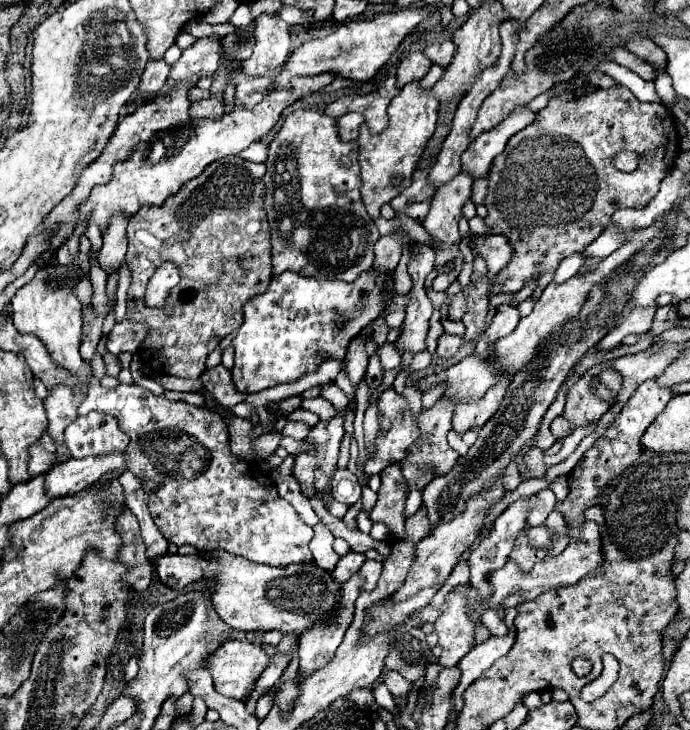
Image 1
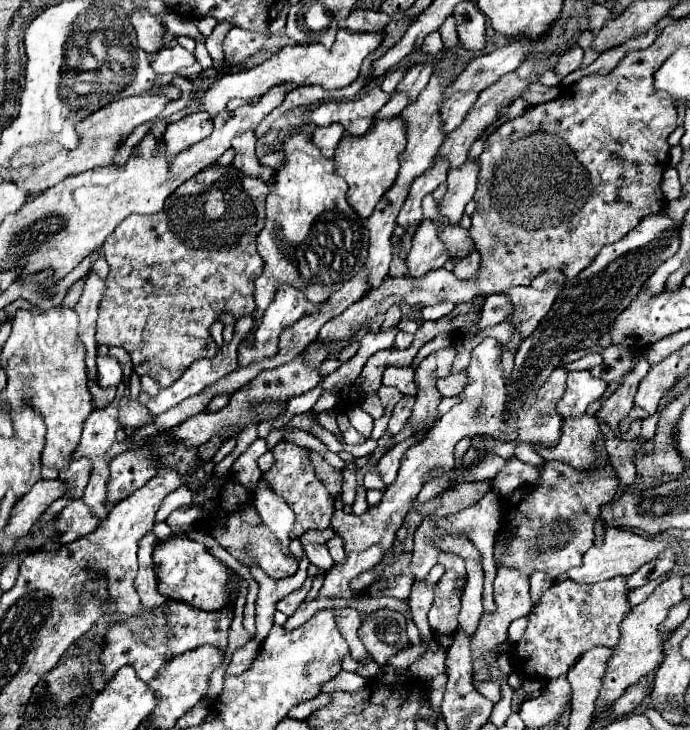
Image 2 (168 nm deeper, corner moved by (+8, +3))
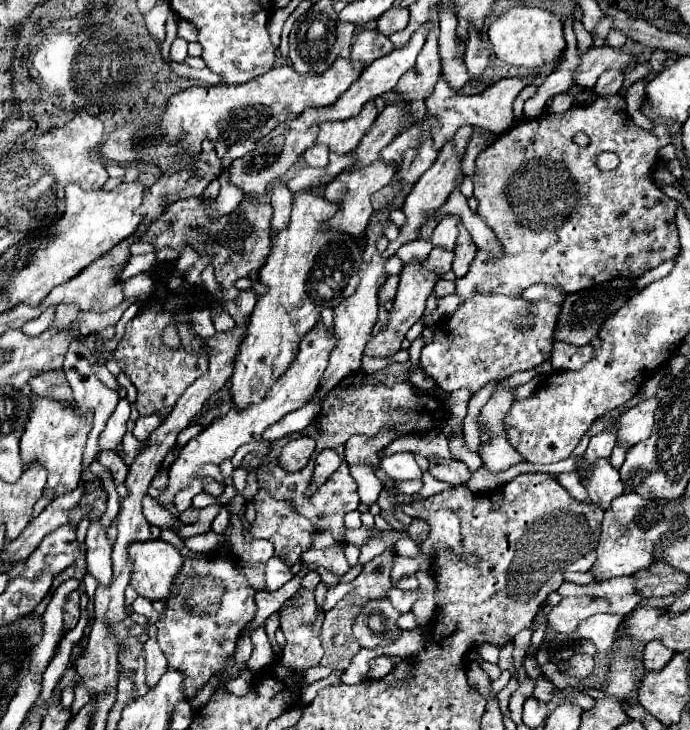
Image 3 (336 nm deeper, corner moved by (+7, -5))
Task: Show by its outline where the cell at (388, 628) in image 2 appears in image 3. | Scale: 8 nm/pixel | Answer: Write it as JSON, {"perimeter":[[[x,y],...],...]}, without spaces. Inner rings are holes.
{"perimeter":[[[370,599],[354,619],[352,631],[356,641],[368,649],[390,645],[400,635],[400,627],[396,625],[398,617],[400,613],[388,599]]]}

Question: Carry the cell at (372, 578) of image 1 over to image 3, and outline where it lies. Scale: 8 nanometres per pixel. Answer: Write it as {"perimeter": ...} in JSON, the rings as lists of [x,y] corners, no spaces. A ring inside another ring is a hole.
{"perimeter":[[[338,583],[334,589],[330,587],[328,589],[328,593],[326,593],[326,599],[324,599],[324,605],[322,605],[322,609],[324,611],[330,611],[346,593],[350,593],[352,591],[352,585],[350,583]]]}

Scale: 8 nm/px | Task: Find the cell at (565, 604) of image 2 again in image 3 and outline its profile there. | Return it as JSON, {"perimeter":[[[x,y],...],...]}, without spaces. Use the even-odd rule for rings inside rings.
{"perimeter":[[[564,597],[560,605],[550,611],[548,625],[564,635],[570,635],[584,619],[594,613],[608,613],[608,601],[592,597]]]}

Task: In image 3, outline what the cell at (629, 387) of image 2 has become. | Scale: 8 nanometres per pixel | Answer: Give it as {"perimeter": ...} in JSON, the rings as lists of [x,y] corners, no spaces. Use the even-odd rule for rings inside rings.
{"perimeter":[[[618,425],[610,427],[608,431],[604,431],[604,433],[600,433],[600,435],[590,439],[590,445],[586,449],[588,461],[596,461],[600,457],[610,457],[612,449],[616,445],[616,429],[618,429]]]}

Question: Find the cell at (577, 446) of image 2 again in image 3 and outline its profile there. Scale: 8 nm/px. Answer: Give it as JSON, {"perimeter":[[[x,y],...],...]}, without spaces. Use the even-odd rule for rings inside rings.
{"perimeter":[[[584,459],[578,465],[578,475],[586,475],[584,487],[590,493],[590,499],[594,505],[600,505],[602,509],[608,509],[612,499],[616,499],[620,493],[624,493],[624,485],[620,481],[618,471],[608,463],[608,459],[600,459],[594,467],[584,469]]]}

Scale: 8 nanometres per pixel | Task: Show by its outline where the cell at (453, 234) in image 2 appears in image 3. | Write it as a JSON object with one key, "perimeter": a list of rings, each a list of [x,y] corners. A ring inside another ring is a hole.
{"perimeter":[[[434,247],[432,253],[428,255],[428,259],[424,261],[424,265],[428,265],[428,269],[432,269],[432,273],[442,277],[446,271],[452,269],[452,261],[454,261],[454,253],[452,251]]]}

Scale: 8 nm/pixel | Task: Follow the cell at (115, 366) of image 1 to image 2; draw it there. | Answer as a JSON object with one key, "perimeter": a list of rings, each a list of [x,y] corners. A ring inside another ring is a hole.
{"perimeter":[[[97,353],[97,381],[101,387],[117,385],[121,381],[121,375],[123,375],[123,371],[121,371],[117,357]]]}

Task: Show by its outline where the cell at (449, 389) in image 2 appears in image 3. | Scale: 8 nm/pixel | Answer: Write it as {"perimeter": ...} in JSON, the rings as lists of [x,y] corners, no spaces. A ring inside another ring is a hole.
{"perimeter":[[[476,295],[464,301],[452,317],[438,321],[438,325],[434,327],[432,343],[426,343],[422,349],[420,365],[446,393],[452,393],[460,387],[468,387],[472,393],[476,393],[490,379],[512,375],[516,371],[534,369],[542,361],[548,361],[552,353],[552,333],[556,329],[558,315],[560,307],[550,303],[530,303],[524,301],[522,297],[506,297],[506,295],[488,295],[488,297]]]}

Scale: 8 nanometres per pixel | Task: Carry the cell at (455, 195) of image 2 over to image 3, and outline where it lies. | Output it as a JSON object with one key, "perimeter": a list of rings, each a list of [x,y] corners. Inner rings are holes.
{"perimeter":[[[448,215],[446,219],[442,219],[430,237],[432,245],[442,245],[442,249],[454,249],[458,237],[458,229],[456,229],[458,219],[460,219],[458,215]]]}

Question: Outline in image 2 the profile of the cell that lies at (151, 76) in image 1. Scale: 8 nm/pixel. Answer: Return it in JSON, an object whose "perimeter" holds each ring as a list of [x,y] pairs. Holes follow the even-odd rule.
{"perimeter":[[[175,45],[173,49],[161,49],[155,53],[155,61],[153,61],[153,71],[163,75],[163,73],[175,73],[183,67],[191,67],[195,63],[193,53],[185,51],[183,47]]]}

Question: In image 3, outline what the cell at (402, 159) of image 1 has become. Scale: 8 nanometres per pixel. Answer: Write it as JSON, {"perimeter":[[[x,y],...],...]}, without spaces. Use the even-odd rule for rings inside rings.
{"perimeter":[[[378,159],[370,167],[362,167],[362,169],[350,171],[350,173],[340,173],[336,179],[332,179],[326,185],[324,197],[328,197],[328,201],[332,201],[338,207],[338,211],[332,217],[332,221],[328,221],[328,225],[332,225],[332,229],[340,229],[342,233],[348,233],[350,237],[360,237],[372,215],[372,195],[376,191],[380,191],[382,187],[386,187],[390,183],[390,179],[394,177],[394,173],[396,173],[396,169],[392,165],[386,165]]]}

